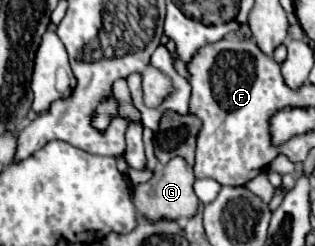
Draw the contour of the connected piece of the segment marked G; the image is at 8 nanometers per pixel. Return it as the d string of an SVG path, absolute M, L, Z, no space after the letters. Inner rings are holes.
M172 158L168 164L158 166L154 176L140 186L134 186L132 190L132 202L142 218L148 218L148 222L158 222L160 218L168 220L182 220L182 218L192 218L198 210L198 196L192 190L194 184L194 172L192 168L184 162L184 158Z

